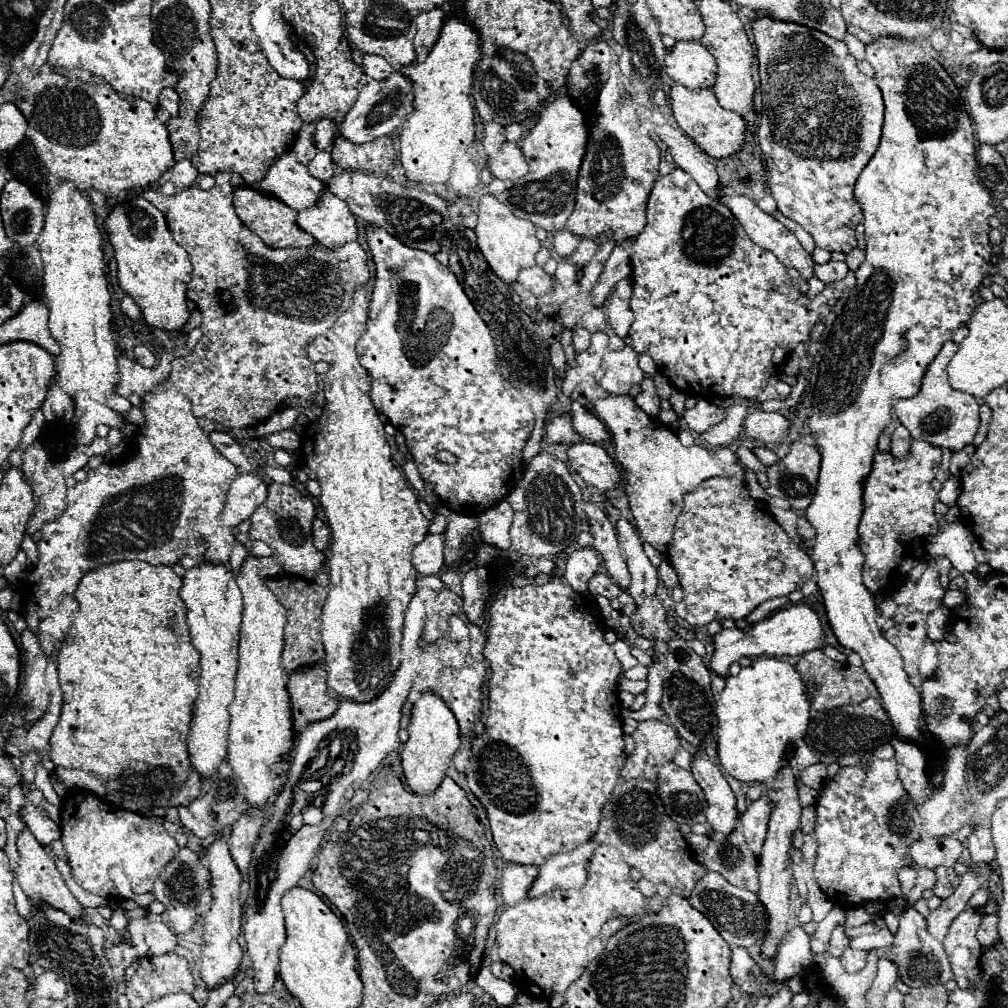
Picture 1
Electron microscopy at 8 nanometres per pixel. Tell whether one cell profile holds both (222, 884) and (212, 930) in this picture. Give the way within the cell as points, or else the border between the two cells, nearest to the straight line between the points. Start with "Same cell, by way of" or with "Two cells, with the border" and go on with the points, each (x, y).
Same cell, by way of (226, 909)

